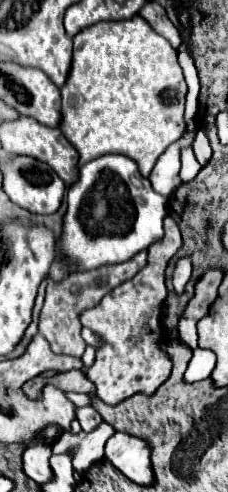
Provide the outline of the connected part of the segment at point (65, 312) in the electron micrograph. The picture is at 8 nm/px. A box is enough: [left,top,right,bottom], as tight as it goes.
[40,251,146,357]

